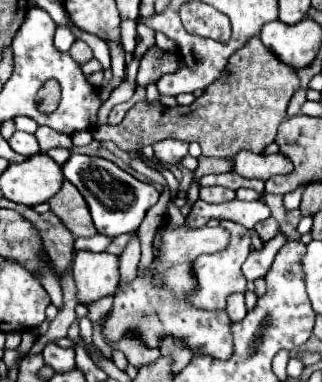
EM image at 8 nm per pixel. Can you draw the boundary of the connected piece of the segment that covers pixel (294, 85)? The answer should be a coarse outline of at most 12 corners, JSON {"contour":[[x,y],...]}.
{"contour":[[257,36],[191,106],[135,104],[95,140],[263,154],[299,88]]}

